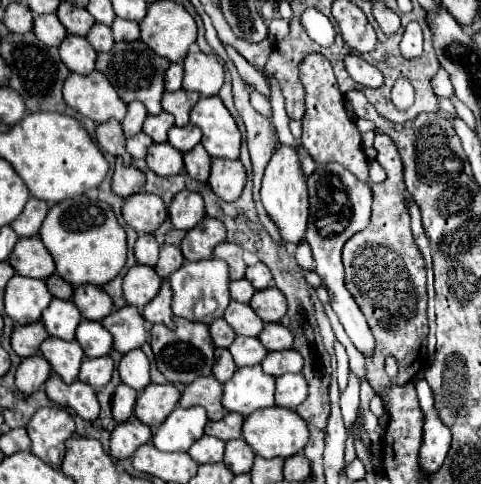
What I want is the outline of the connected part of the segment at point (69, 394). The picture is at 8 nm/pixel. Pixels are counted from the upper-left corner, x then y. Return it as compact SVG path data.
M51 374L45 382L47 398L59 406L73 408L83 420L93 422L99 416L99 402L95 396L95 390L87 386L85 382L73 382L65 384L57 374Z

